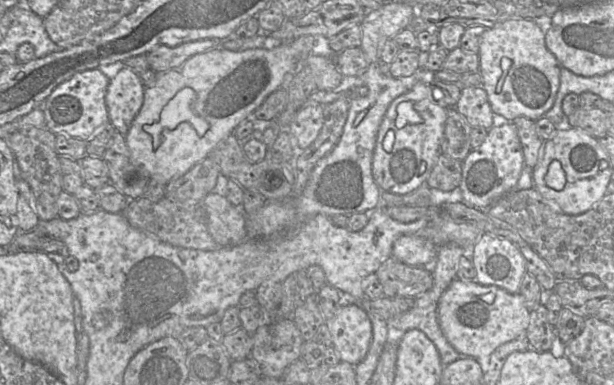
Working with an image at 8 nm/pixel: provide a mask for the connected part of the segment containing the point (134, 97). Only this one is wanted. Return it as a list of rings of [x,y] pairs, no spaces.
[[[128,67],[110,79],[105,95],[109,121],[123,136],[128,133],[143,105],[144,90],[139,75]]]

